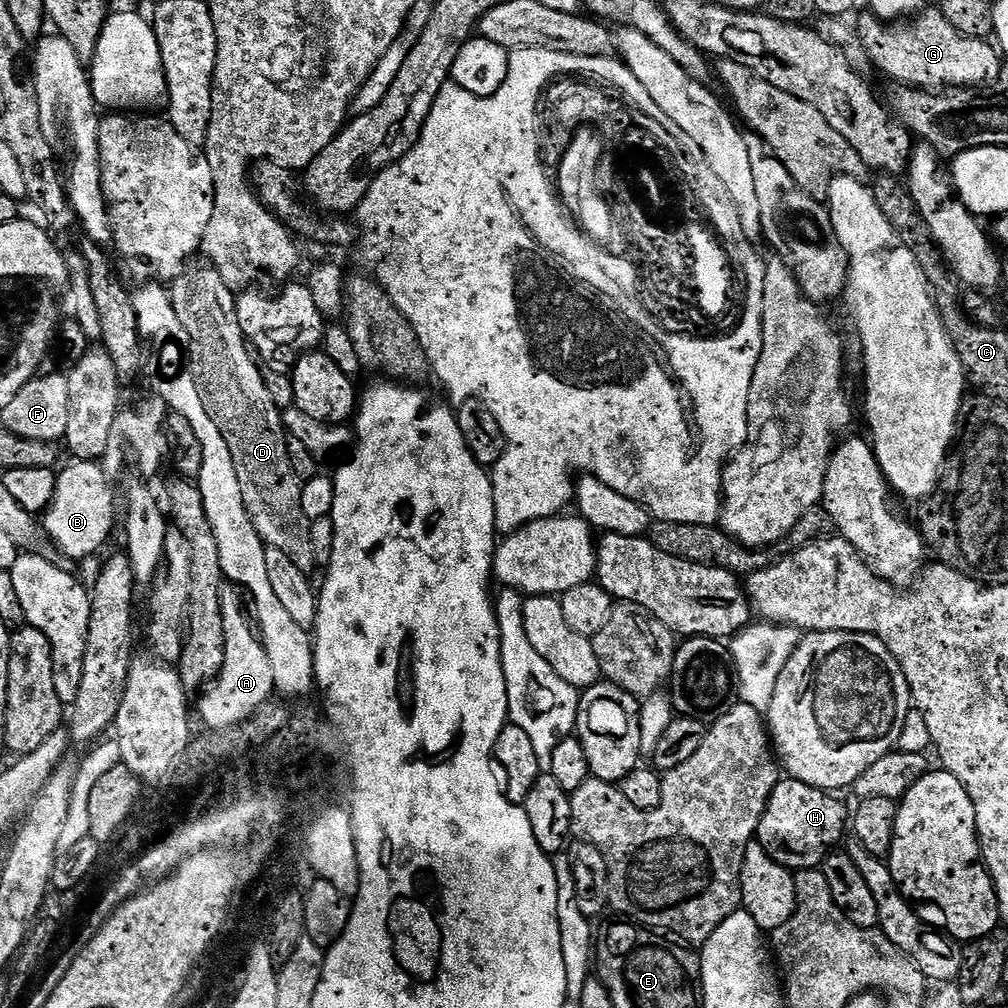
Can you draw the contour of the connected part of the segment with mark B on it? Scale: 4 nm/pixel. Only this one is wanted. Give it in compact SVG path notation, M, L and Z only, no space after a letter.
M76 460L75 462L72 462L72 465L70 465L69 468L62 468L63 467L59 469L58 475L56 477L56 493L54 494L54 498L48 503L48 507L43 513L42 528L43 531L46 533L47 539L51 541L51 543L53 540L53 542L56 543L57 546L60 547L61 550L64 551L70 559L84 560L87 558L87 556L94 555L95 552L98 551L99 548L107 542L108 535L110 535L112 532L112 527L115 526L116 522L118 524L118 516L116 520L116 496L114 493L112 493L113 481L110 479L109 476L107 476L107 474L104 473L103 467L101 467L101 465L94 460Z

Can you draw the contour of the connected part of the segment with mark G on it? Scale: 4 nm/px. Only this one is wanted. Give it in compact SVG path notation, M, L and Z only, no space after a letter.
M925 7L908 22L913 24L905 28L899 28L901 25L896 22L885 22L875 14L867 15L860 20L860 36L873 62L886 75L901 80L901 85L944 90L949 86L984 86L1000 77L1001 53L987 39L964 36L939 7Z

